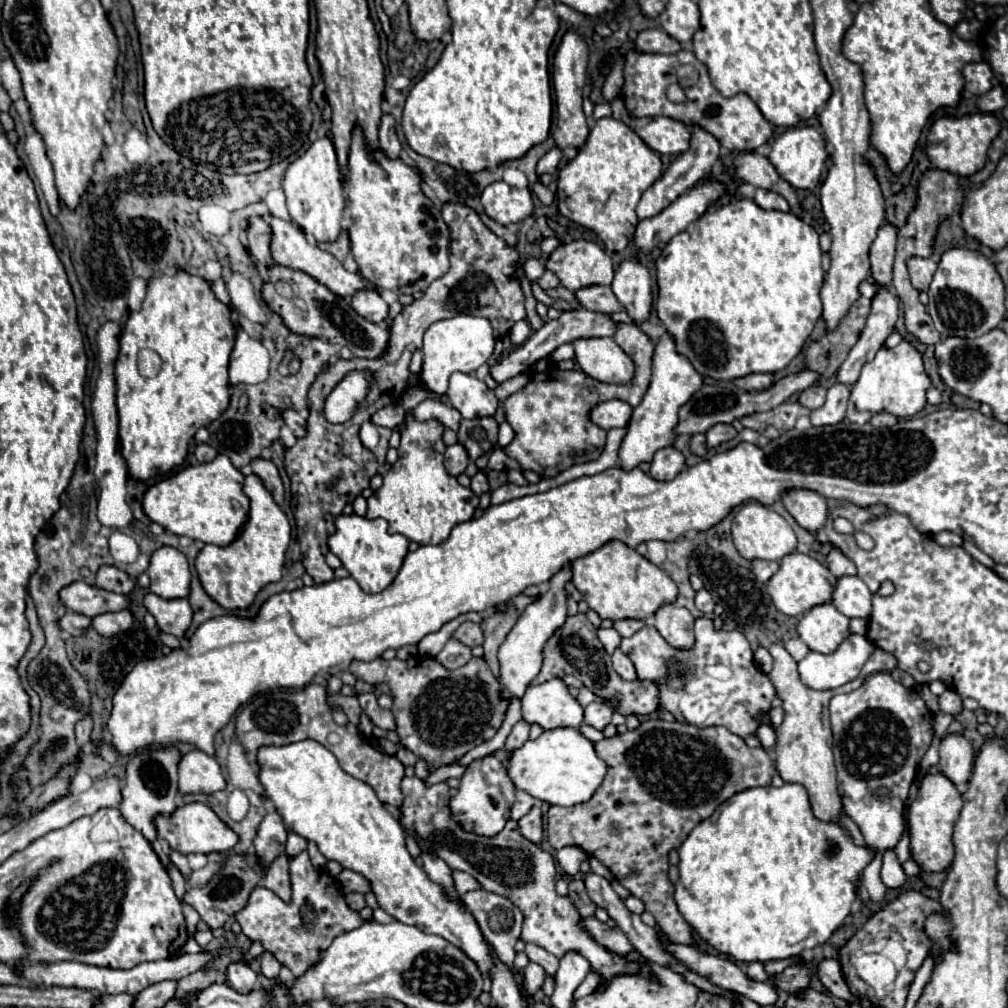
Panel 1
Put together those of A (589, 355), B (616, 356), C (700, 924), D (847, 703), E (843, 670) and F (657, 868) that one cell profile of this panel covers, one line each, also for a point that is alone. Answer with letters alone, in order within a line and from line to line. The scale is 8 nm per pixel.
A B
C
D
E
F

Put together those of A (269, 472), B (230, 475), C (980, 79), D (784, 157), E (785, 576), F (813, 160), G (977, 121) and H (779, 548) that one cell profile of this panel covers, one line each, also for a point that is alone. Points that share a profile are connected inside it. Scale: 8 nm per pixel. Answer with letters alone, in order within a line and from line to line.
A
B
C
D F
E
G
H

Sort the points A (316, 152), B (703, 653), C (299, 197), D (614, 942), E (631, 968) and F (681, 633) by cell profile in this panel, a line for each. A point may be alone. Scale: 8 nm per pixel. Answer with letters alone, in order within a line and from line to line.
A C
B
D
E
F

